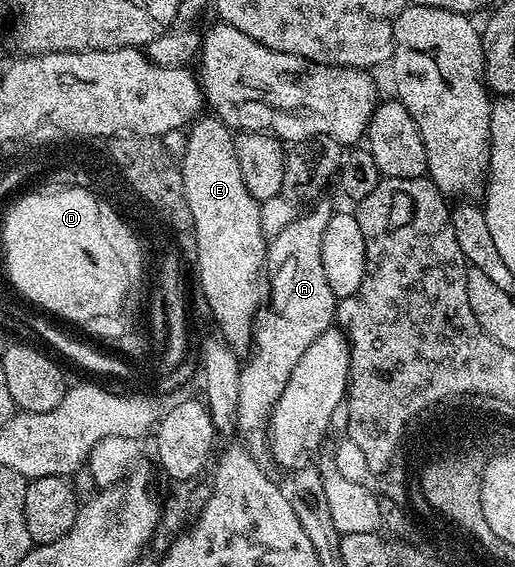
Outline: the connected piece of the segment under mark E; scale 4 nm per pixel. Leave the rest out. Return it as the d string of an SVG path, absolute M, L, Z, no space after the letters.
M215 116L205 117L198 117L188 127L187 152L179 159L185 199L192 205L200 239L201 255L196 258L195 268L201 276L205 302L213 309L213 318L221 329L218 330L220 337L238 356L245 356L253 345L255 323L263 302L267 239L259 224L260 205L251 192L247 192L247 184L239 168L234 131Z

